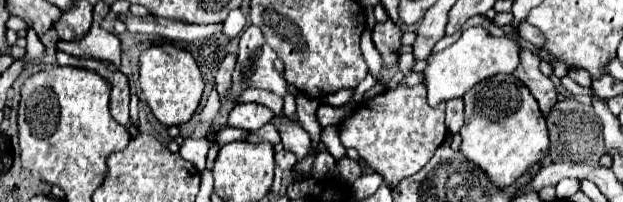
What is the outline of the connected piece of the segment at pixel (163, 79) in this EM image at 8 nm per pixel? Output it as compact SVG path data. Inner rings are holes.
M161 44L151 46L143 50L139 58L139 84L145 96L145 102L149 104L155 118L165 126L179 126L191 120L193 112L199 106L201 94L203 94L203 78L199 72L197 62L187 50L175 48L173 44Z

